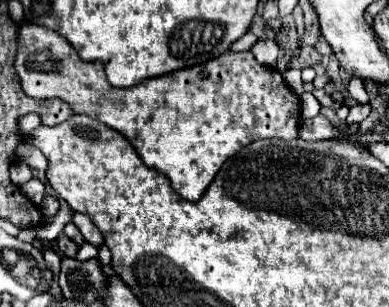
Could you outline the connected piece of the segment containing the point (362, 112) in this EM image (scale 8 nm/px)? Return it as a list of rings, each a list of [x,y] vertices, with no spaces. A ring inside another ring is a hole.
[[[357,103],[357,105],[353,105],[351,111],[349,111],[349,115],[347,115],[347,125],[351,125],[353,121],[361,123],[369,113],[371,113],[371,105],[369,103]]]

